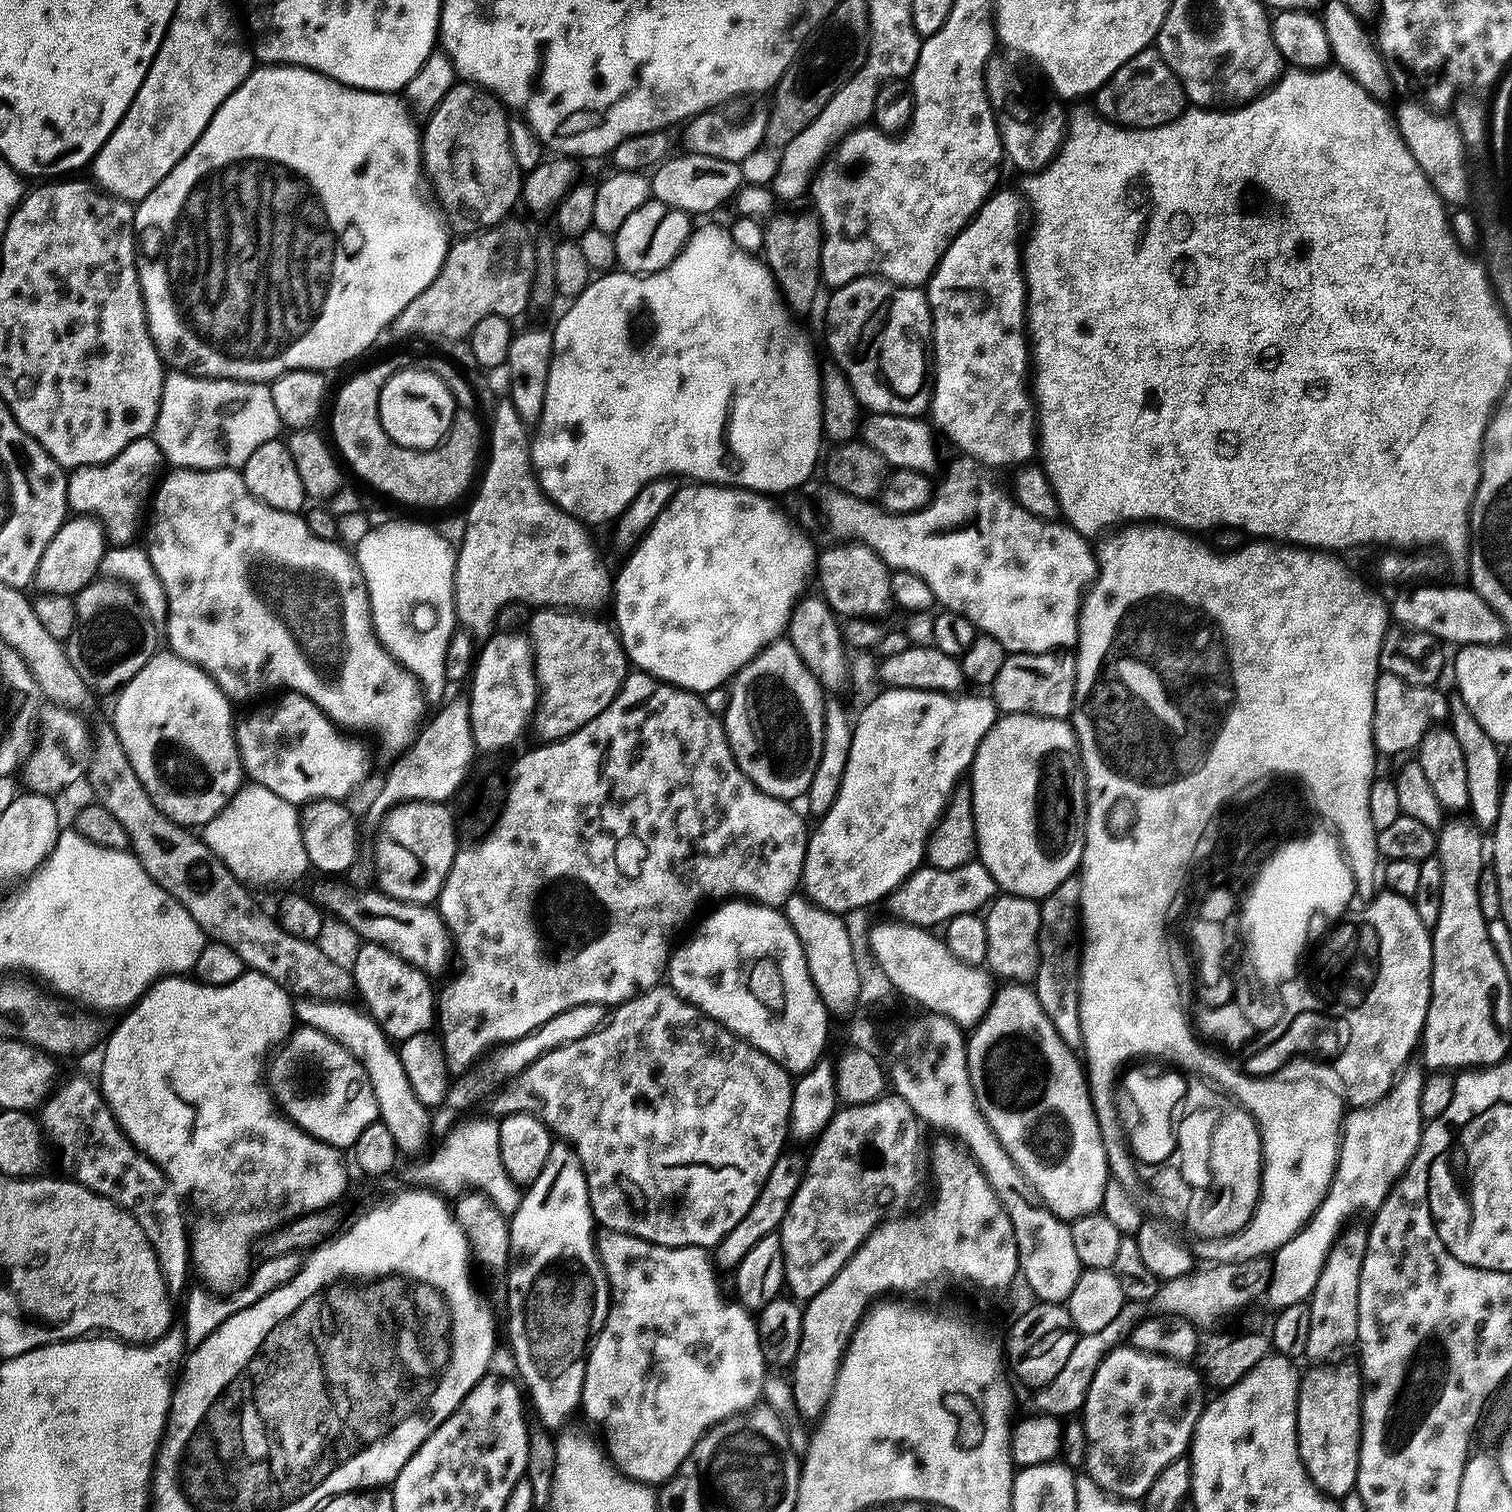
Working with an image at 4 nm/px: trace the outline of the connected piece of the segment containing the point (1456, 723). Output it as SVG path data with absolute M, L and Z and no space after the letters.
M1451 693L1447 697L1447 701L1448 726L1456 737L1466 762L1467 794L1471 817L1478 828L1493 829L1500 816L1500 797L1502 795L1499 747L1486 735L1482 726L1475 722L1474 716L1470 714L1469 707L1466 706L1459 693Z

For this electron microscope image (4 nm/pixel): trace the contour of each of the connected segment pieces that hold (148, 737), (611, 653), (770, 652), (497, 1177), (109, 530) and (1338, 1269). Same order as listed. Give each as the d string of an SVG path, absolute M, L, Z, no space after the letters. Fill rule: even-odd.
M171 650L163 651L157 656L156 653L149 655L146 666L120 689L110 724L116 729L126 758L130 758L130 766L134 766L134 774L138 774L158 811L175 824L203 826L219 814L242 784L240 749L236 746L232 720L233 705L197 664L183 660Z
M536 610L531 613L530 623L526 632L530 637L530 647L534 661L535 683L538 685L538 703L534 708L534 724L536 720L536 728L540 731L541 736L539 739L544 742L565 740L567 736L574 734L582 726L586 726L586 722L598 718L598 714L602 714L602 710L606 710L606 706L610 706L612 699L620 692L620 688L624 684L625 676L629 675L630 661L628 657L624 655L624 646L620 643L619 635L617 635L615 631L610 630L610 628L608 632L606 625L599 624L596 618L589 618L584 614L573 614L568 610Z
M786 638L773 640L750 663L744 664L736 680L746 684L740 690L742 723L736 724L732 706L724 711L722 723L732 739L737 766L766 794L789 802L795 801L795 796L803 797L822 758L826 700L820 684Z
M495 1119L492 1120L464 1120L461 1124L454 1125L449 1130L444 1145L437 1150L436 1157L429 1164L417 1166L416 1180L420 1183L417 1185L441 1188L436 1189L441 1193L460 1194L465 1190L475 1190L488 1197L500 1213L515 1212L516 1207L520 1205L522 1192L506 1174L506 1166L502 1166L500 1126Z
M145 438L130 442L105 464L89 464L75 469L68 476L68 507L76 514L94 514L103 525L104 535L113 545L128 546L136 536L140 507L145 507L153 487L152 475L162 464L162 453L155 439ZM149 487L149 488L148 488ZM145 499L145 500L144 500Z
M1351 1224L1330 1246L1322 1274L1318 1274L1318 1282L1307 1301L1310 1306L1310 1342L1306 1342L1306 1353L1309 1357L1328 1356L1357 1339L1358 1286L1362 1278L1362 1262L1366 1258L1369 1225Z

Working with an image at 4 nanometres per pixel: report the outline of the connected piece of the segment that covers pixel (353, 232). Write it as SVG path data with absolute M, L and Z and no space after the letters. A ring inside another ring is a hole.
M260 66L248 73L247 78L234 89L229 96L220 103L220 109L212 115L212 120L206 126L206 130L194 142L194 146L184 157L177 162L174 170L150 190L143 200L135 205L132 213L132 230L136 246L136 273L140 279L140 293L144 296L144 317L148 319L148 333L152 336L152 343L155 344L160 359L169 369L185 374L191 374L199 378L235 378L245 382L271 382L279 376L285 376L287 372L315 372L325 370L324 368L336 368L355 356L360 356L380 336L383 328L387 329L392 321L396 319L404 308L412 308L422 294L430 286L430 282L436 280L440 268L444 265L450 247L449 233L442 227L442 220L439 215L428 204L424 204L422 197L416 193L416 179L422 176L422 140L412 129L408 121L409 113L400 112L401 101L392 94L383 92L369 92L358 88L345 88L336 80L329 80L328 77L318 72L311 72L309 68L298 68L295 66Z

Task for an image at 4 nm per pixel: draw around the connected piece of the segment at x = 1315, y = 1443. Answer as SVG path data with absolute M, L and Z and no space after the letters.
M1336 1364L1333 1368L1312 1368L1304 1372L1297 1398L1297 1430L1300 1457L1316 1485L1334 1498L1343 1498L1356 1486L1360 1465L1360 1433L1362 1429L1362 1372L1352 1364Z

